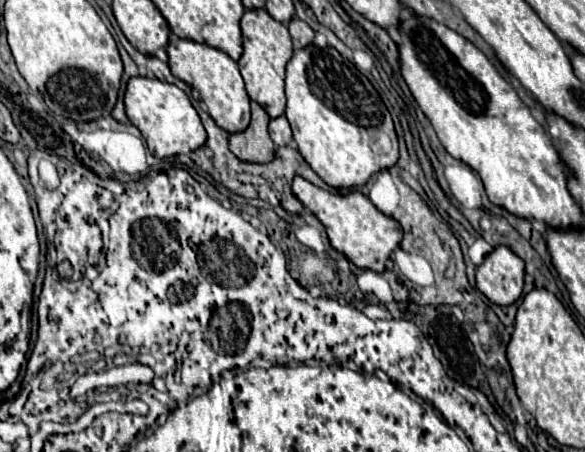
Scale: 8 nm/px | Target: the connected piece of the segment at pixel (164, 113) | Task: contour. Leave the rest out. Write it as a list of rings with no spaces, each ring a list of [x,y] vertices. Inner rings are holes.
[[[131,77],[125,89],[125,113],[129,121],[141,131],[151,155],[157,159],[191,153],[205,143],[201,119],[189,97],[177,85],[149,77]]]

